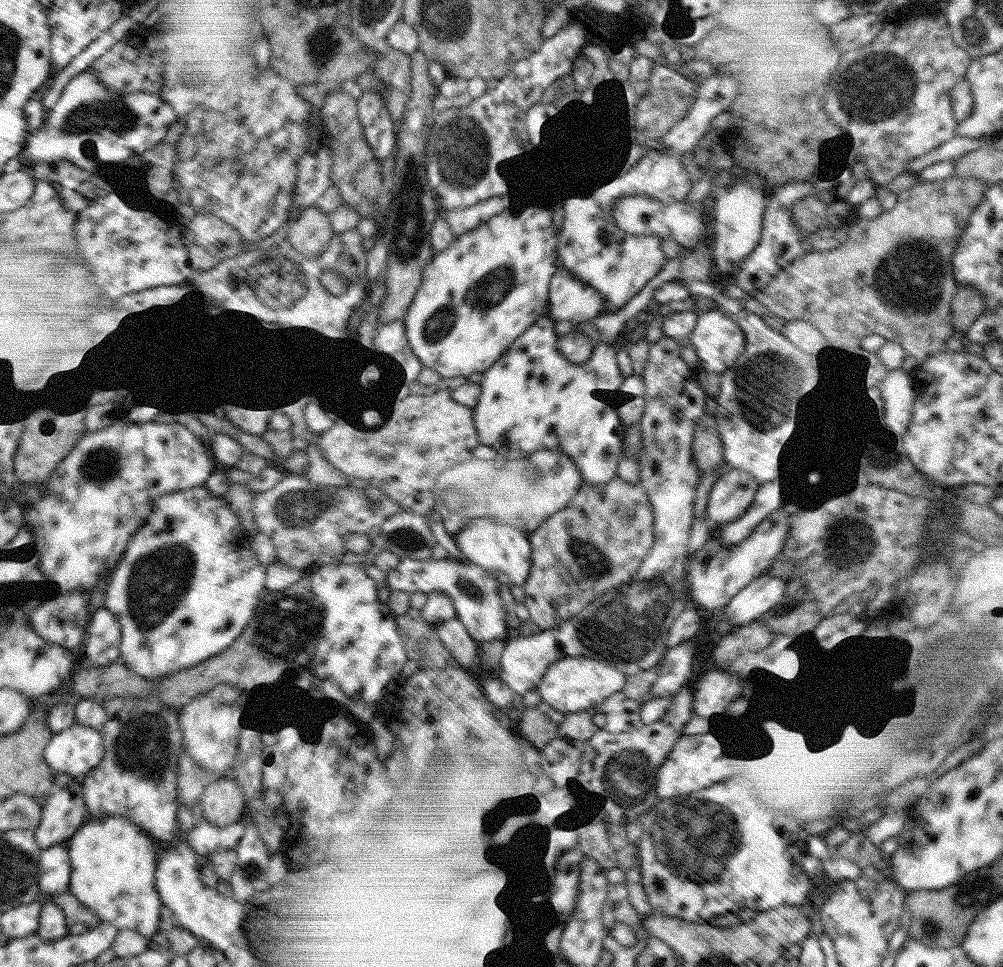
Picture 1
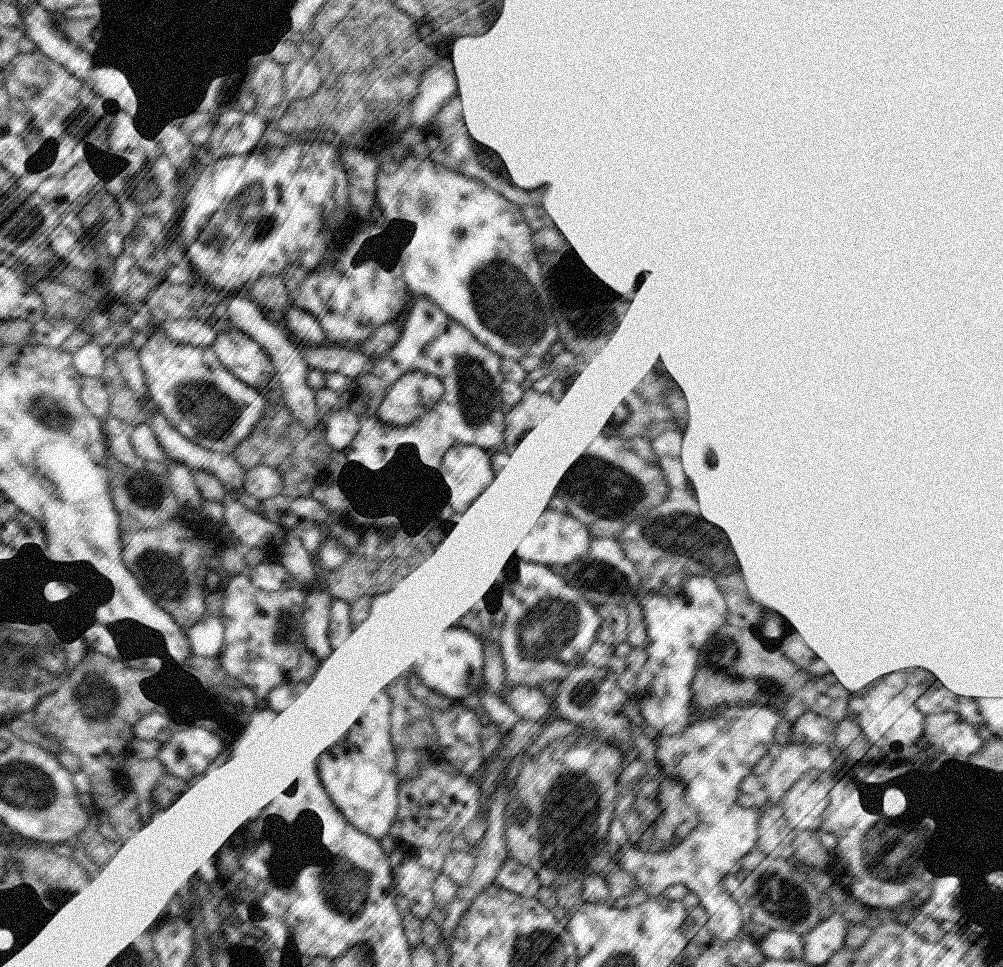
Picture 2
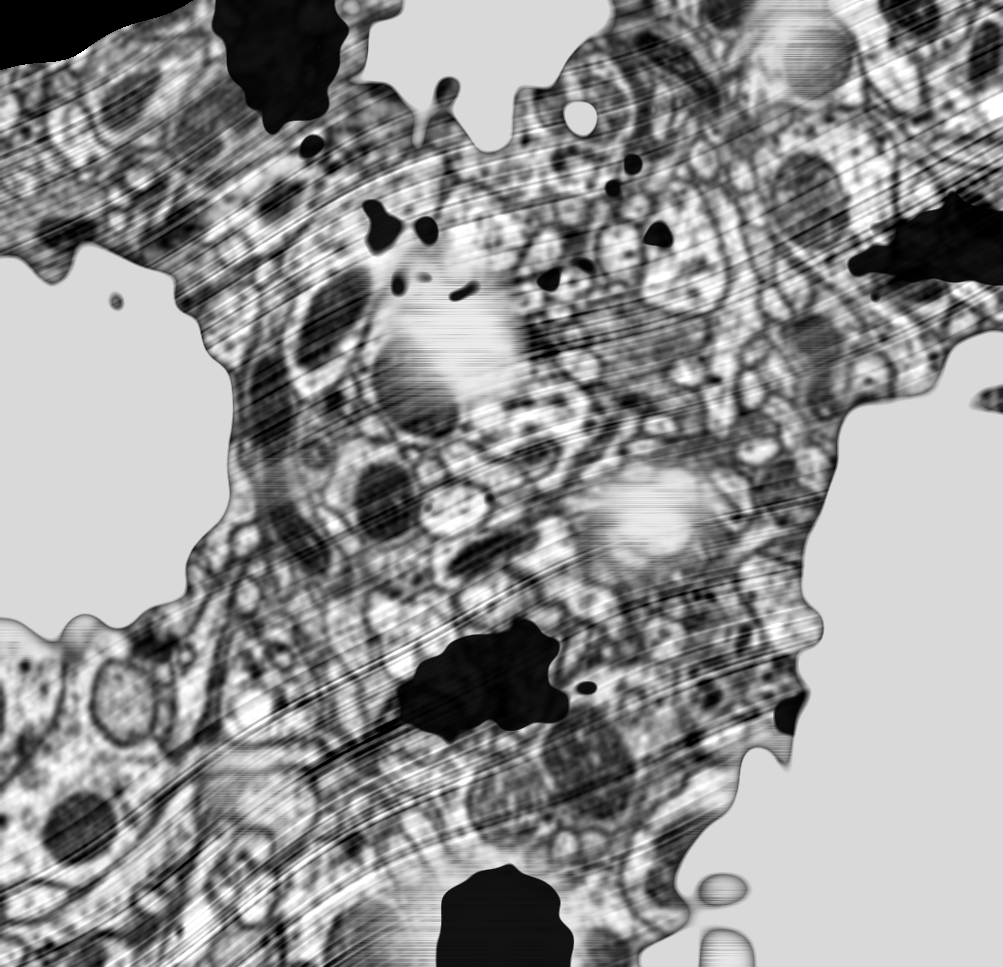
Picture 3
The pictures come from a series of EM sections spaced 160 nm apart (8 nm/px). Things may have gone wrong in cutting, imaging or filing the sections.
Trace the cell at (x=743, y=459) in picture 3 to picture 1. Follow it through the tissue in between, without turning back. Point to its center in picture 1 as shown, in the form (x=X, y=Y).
(x=751, y=604)

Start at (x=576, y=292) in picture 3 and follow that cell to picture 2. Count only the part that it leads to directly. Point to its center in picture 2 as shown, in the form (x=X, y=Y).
(x=350, y=363)

